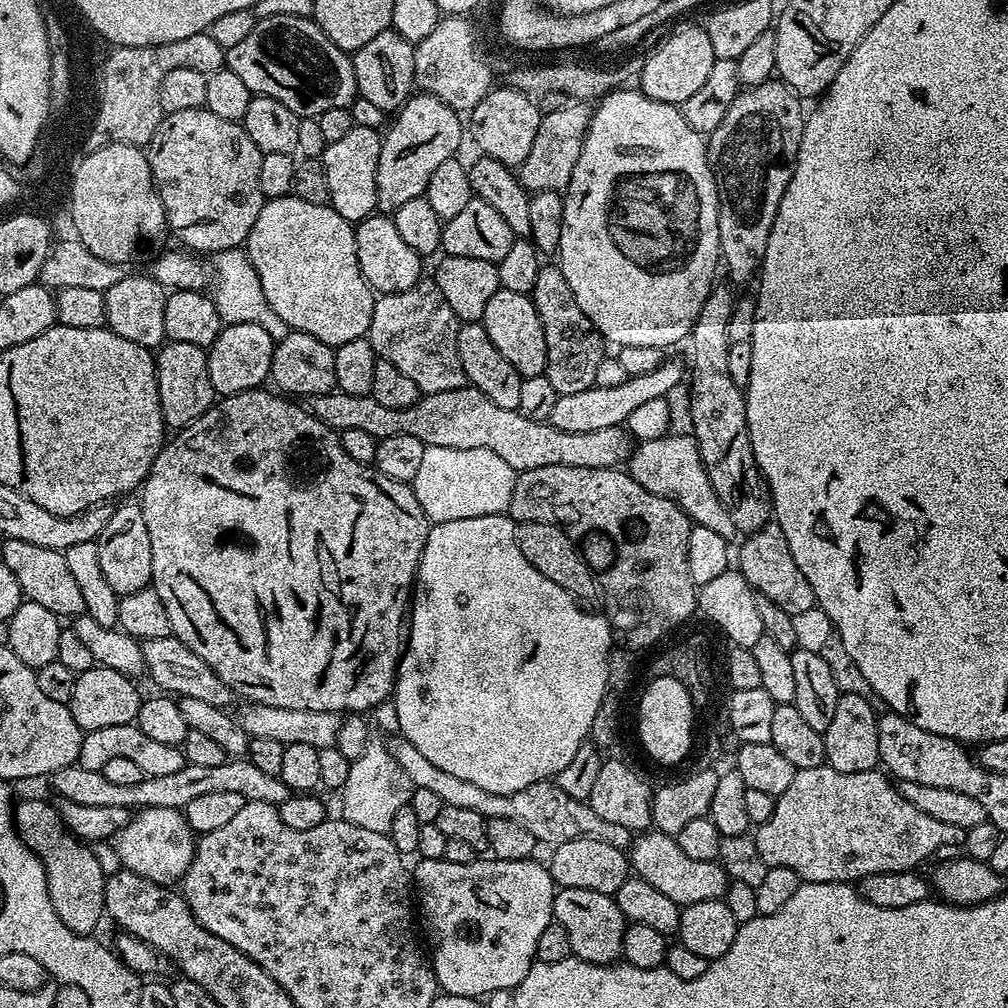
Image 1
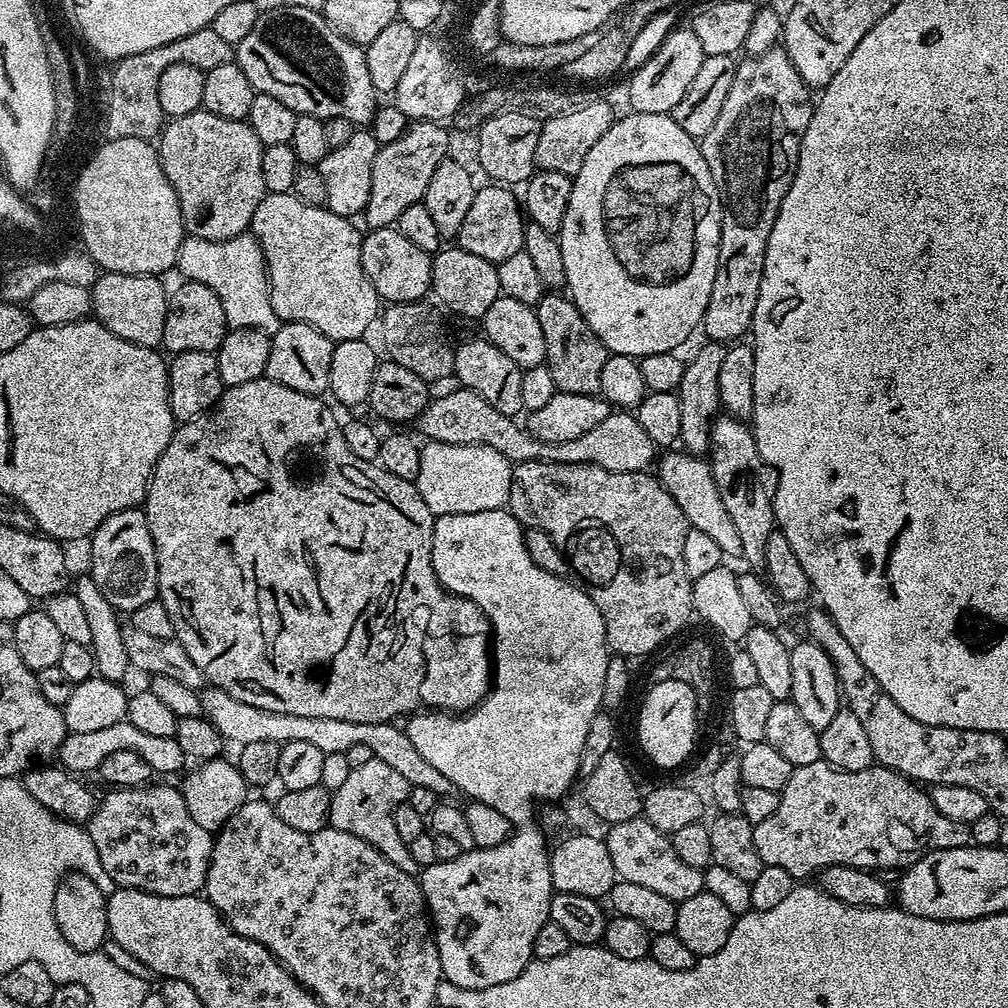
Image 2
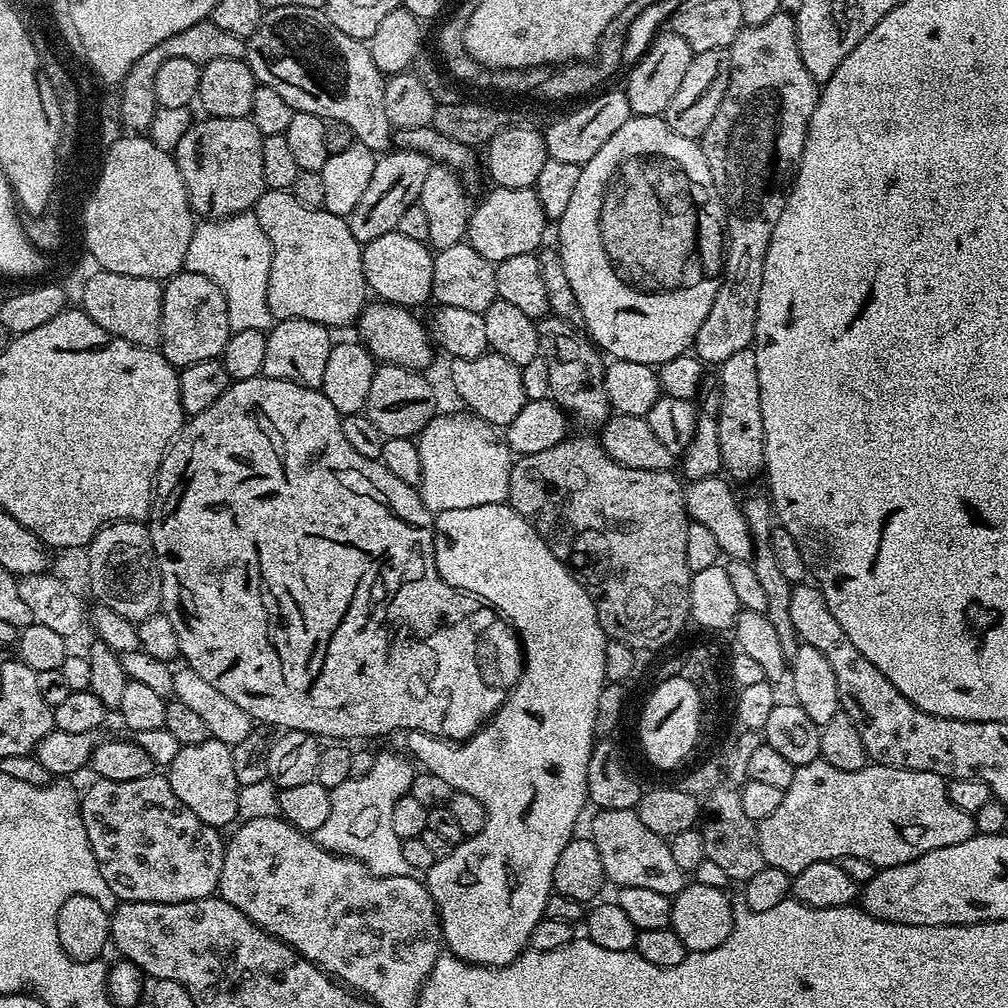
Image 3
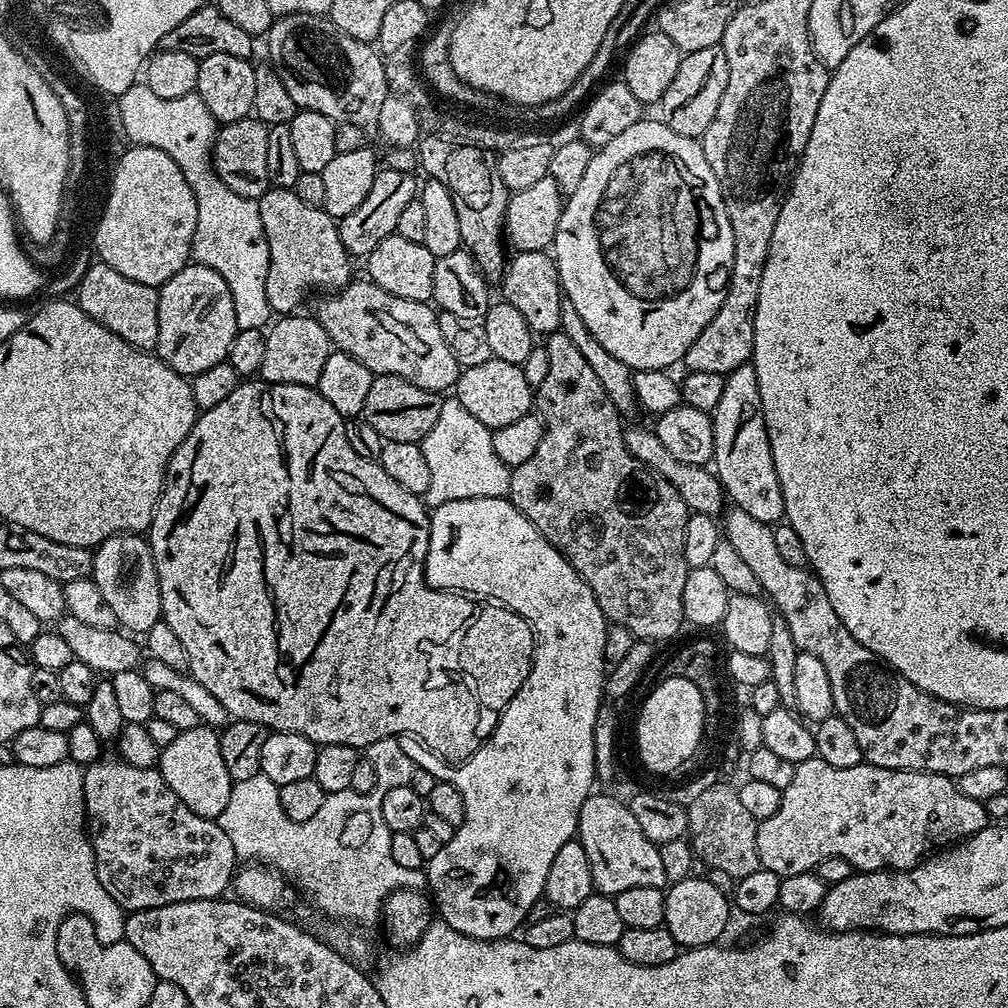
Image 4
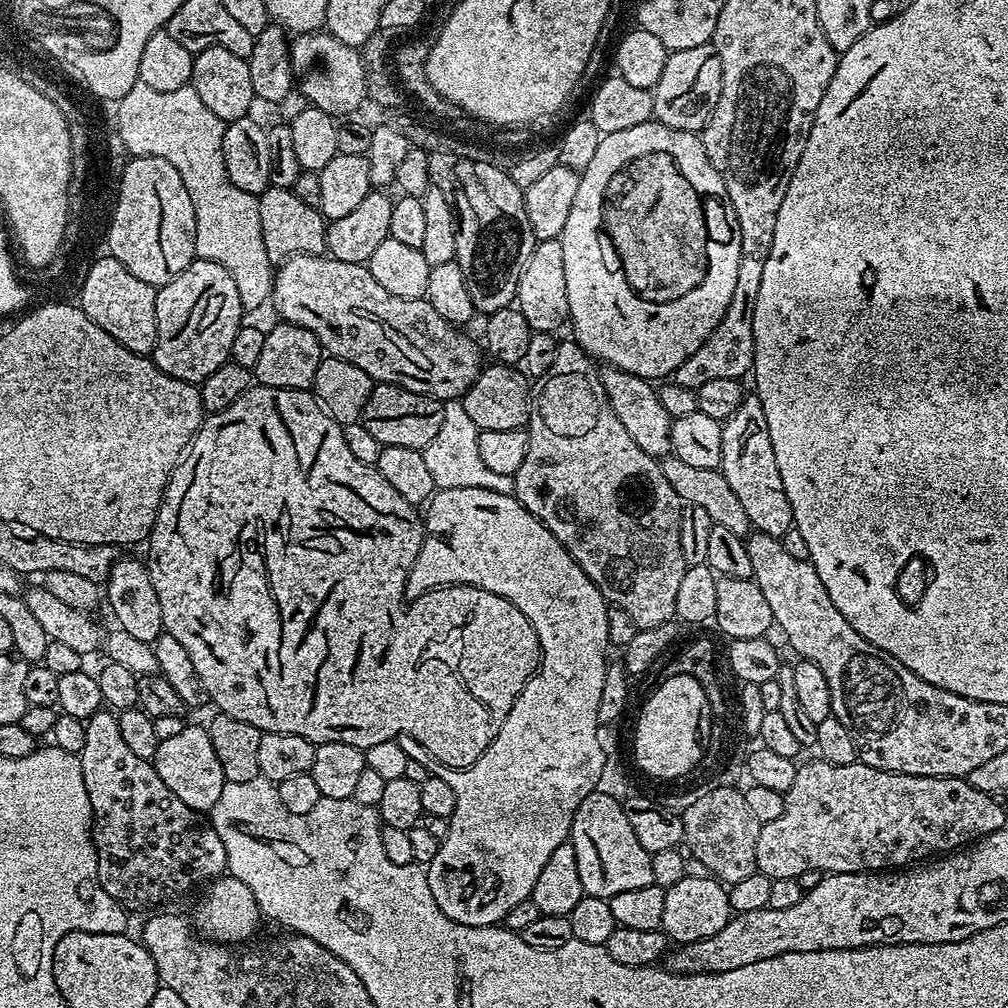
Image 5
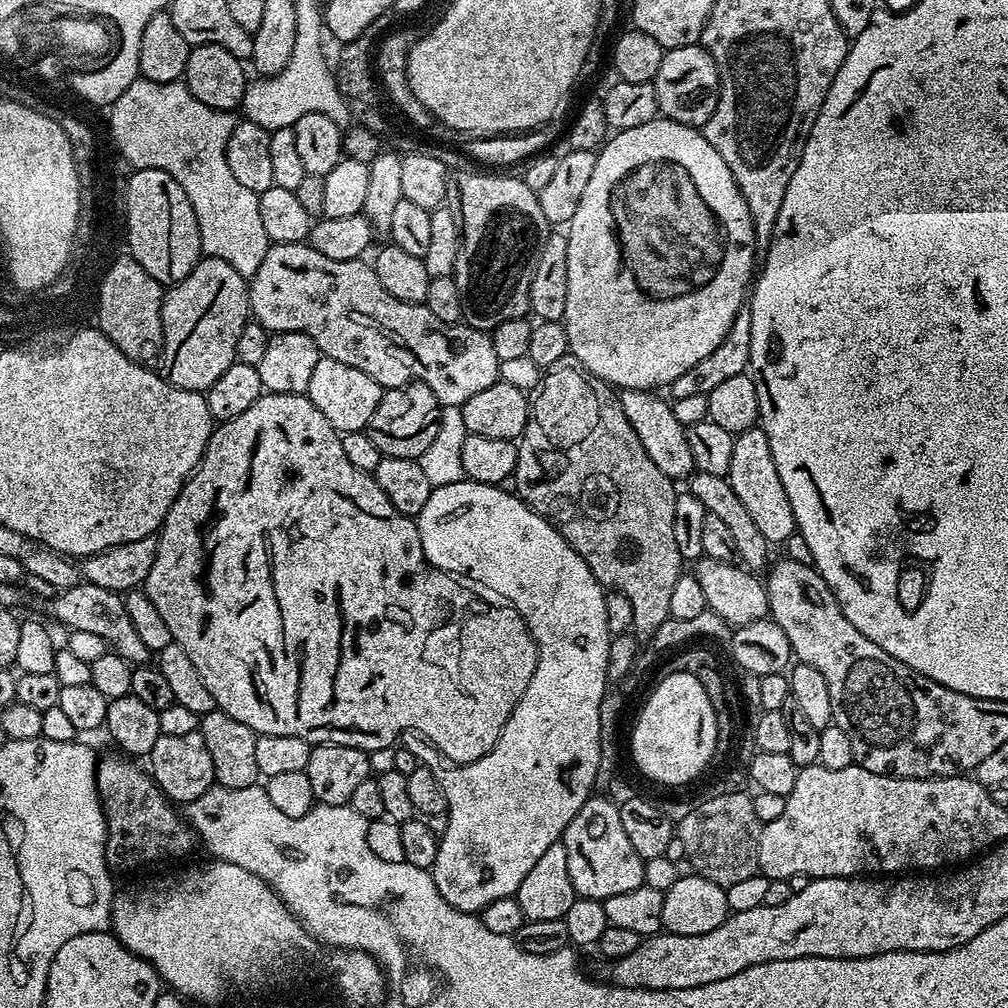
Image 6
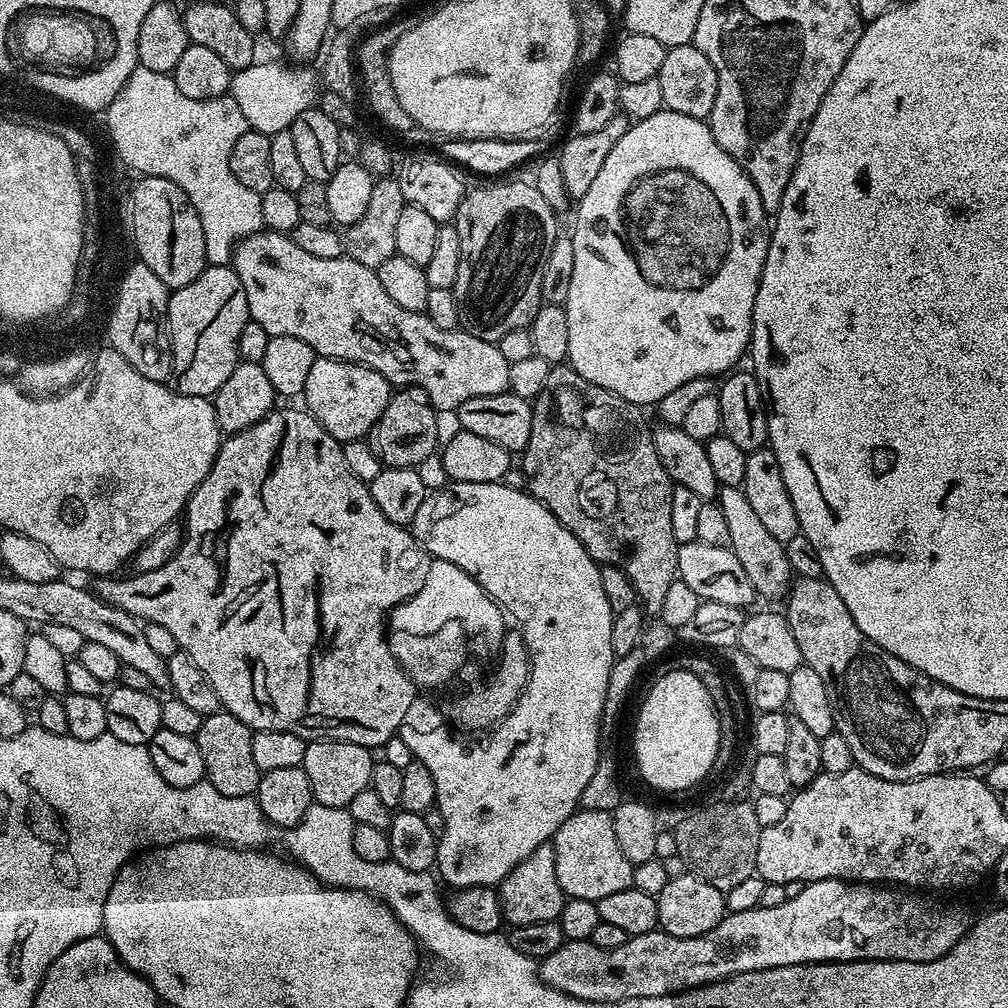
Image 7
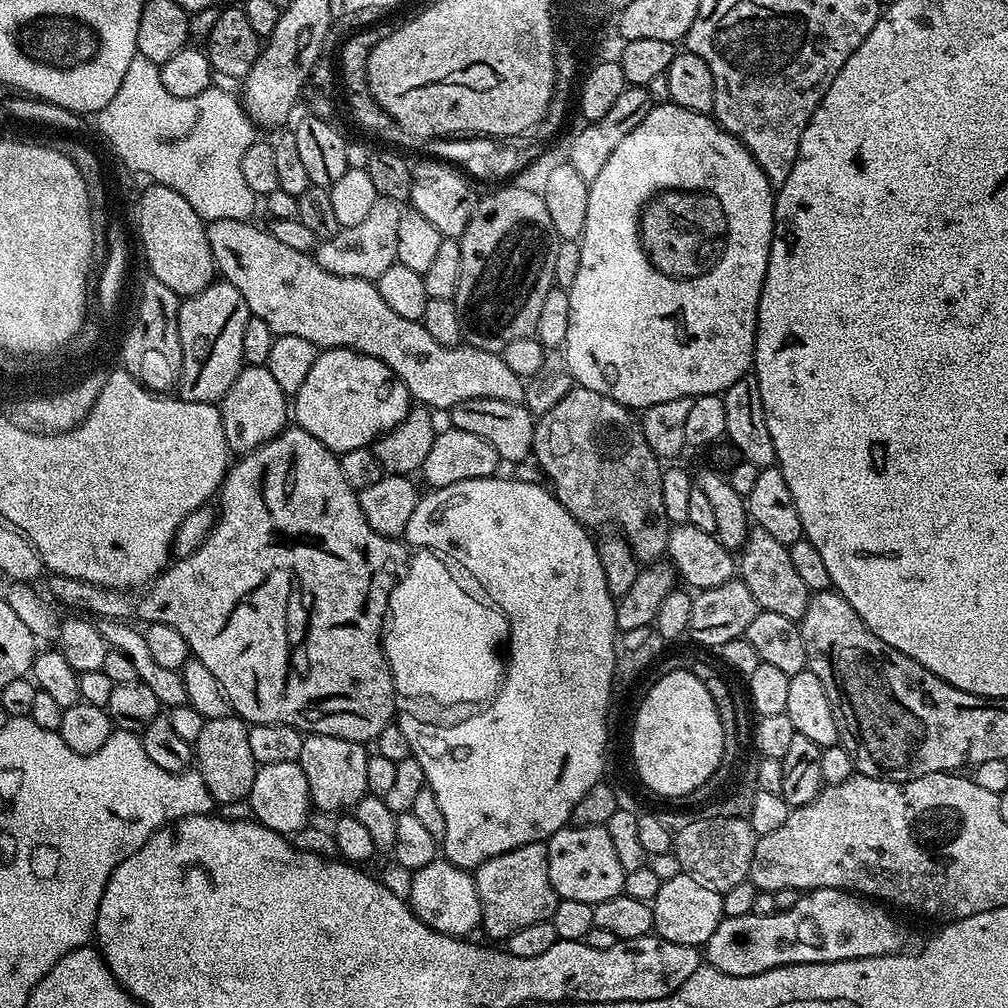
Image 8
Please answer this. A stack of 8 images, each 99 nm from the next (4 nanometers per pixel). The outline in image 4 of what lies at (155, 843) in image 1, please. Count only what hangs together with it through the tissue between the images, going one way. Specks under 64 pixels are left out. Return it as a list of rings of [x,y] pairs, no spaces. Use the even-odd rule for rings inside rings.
[[[97,758],[94,763],[87,765],[84,768],[84,823],[88,830],[88,841],[91,842],[94,850],[98,882],[102,882],[102,886],[106,886],[106,894],[110,894],[110,898],[114,898],[114,902],[118,902],[118,906],[122,906],[128,912],[150,910],[174,902],[215,900],[223,897],[227,893],[224,892],[227,888],[229,891],[238,871],[238,858],[234,854],[234,846],[230,843],[226,830],[222,830],[222,826],[216,820],[207,820],[194,814],[194,810],[190,810],[190,806],[186,806],[186,802],[182,802],[182,798],[178,798],[178,794],[174,794],[170,786],[166,786],[162,774],[156,768],[134,766],[119,758],[113,758],[113,760]]]

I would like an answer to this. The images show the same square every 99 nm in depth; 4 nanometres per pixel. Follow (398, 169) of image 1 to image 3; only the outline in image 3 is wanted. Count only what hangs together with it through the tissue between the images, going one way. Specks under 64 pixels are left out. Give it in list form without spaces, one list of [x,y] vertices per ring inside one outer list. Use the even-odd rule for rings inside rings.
[[[389,150],[377,159],[374,174],[370,177],[358,206],[354,206],[354,210],[346,218],[350,226],[350,234],[354,234],[360,245],[369,244],[374,242],[374,238],[382,238],[382,234],[396,231],[406,206],[419,201],[422,182],[426,182],[429,167],[428,157],[420,152]]]

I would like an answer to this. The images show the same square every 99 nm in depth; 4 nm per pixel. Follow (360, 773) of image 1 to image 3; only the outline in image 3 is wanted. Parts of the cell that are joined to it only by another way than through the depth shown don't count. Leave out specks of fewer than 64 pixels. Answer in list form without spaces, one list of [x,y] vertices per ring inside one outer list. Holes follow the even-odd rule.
[[[380,752],[376,757],[374,766],[370,766],[370,774],[362,774],[362,778],[342,782],[342,786],[331,789],[330,818],[314,834],[316,843],[321,844],[326,850],[339,852],[341,856],[352,856],[365,864],[375,876],[405,876],[406,878],[421,879],[421,872],[414,870],[410,862],[402,855],[401,840],[394,834],[394,802],[398,798],[408,795],[412,779],[415,778],[417,769],[407,755],[399,756],[396,752]]]

